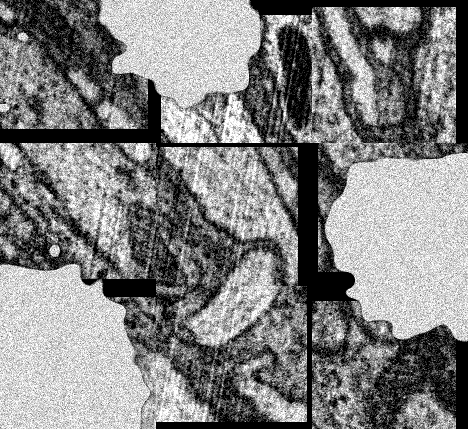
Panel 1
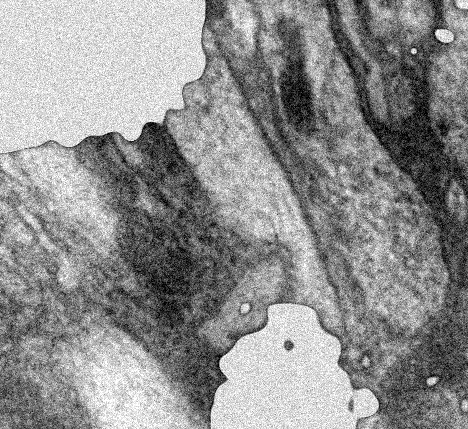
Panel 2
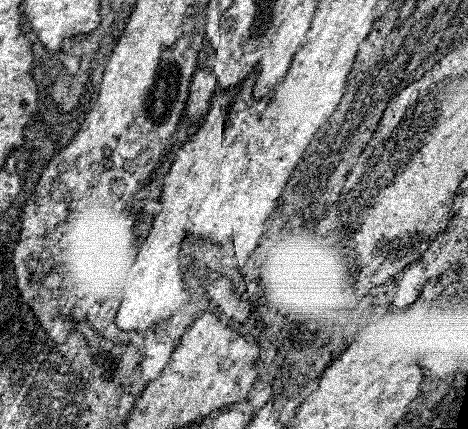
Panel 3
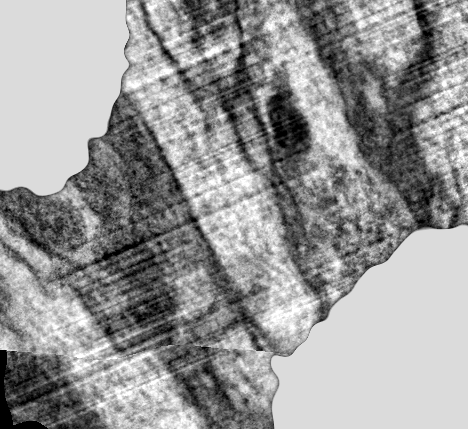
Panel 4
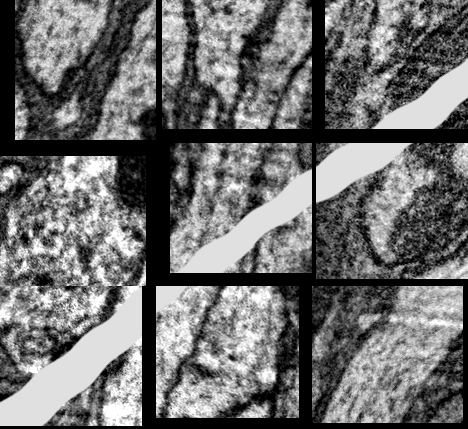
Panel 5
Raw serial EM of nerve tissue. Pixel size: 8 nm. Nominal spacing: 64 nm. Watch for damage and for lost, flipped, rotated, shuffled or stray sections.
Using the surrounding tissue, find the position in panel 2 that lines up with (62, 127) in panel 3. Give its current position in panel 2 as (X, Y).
(401, 146)

